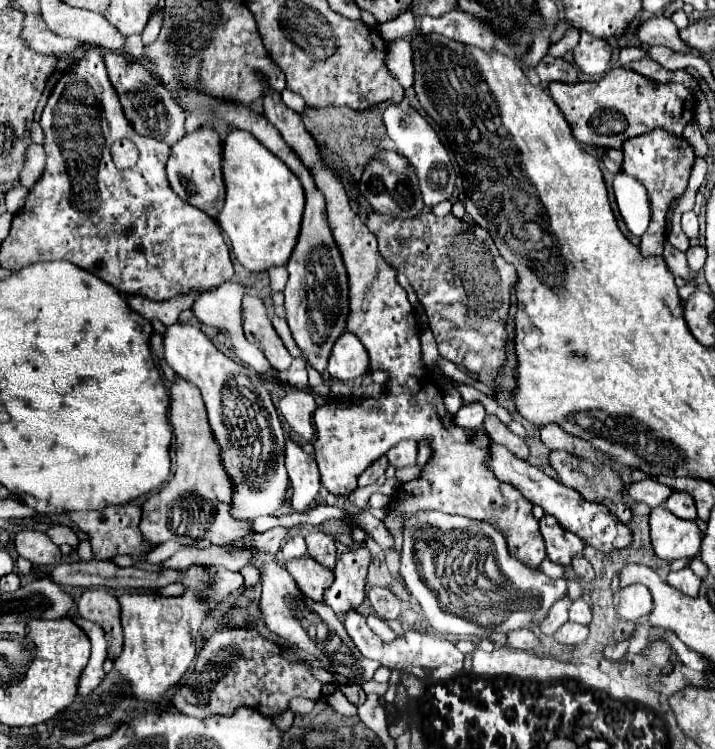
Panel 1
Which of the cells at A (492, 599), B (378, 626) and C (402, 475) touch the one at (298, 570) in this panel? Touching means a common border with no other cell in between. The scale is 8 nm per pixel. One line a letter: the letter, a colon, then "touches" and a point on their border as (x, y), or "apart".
A: apart
B: apart
C: apart

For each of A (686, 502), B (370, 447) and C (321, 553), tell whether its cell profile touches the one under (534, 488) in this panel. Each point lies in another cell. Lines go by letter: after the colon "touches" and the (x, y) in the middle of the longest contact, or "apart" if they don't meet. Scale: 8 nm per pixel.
A: apart
B: touches (504, 481)
C: apart

